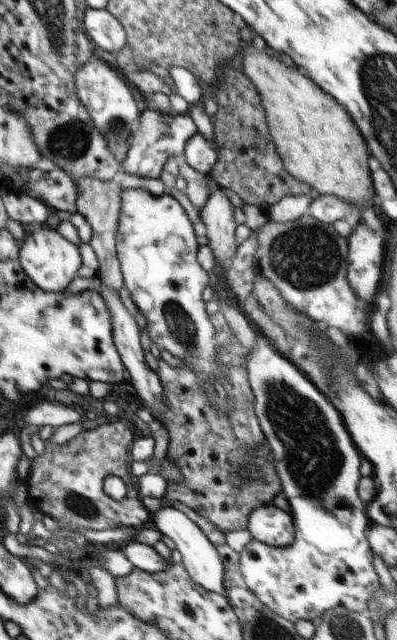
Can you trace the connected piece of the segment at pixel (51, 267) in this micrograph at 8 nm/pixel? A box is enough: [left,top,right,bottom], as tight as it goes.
[18,222,82,292]

